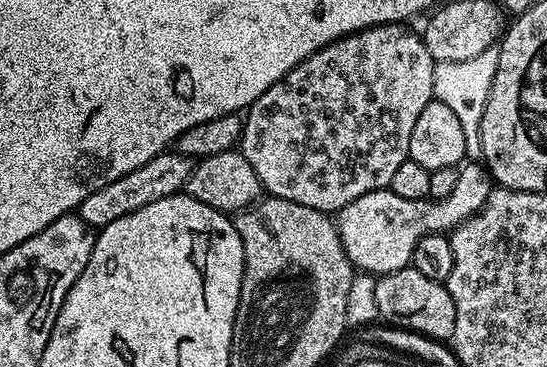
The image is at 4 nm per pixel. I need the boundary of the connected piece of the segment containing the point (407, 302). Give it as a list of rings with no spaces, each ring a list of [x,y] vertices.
[[[413,267],[383,274],[374,287],[379,320],[397,329],[408,329],[435,341],[448,343],[454,335],[454,299],[443,281],[428,279]]]

